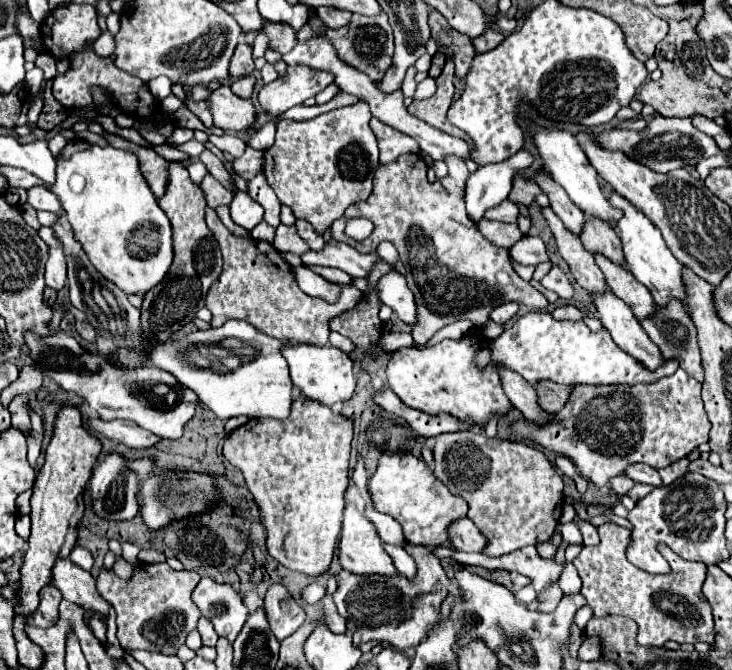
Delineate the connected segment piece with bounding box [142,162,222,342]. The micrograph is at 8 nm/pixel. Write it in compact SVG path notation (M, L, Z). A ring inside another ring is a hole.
M180 162L168 164L168 176L170 180L166 192L158 200L158 204L172 224L174 262L164 280L150 292L146 292L142 302L142 334L146 334L148 338L158 338L160 342L168 340L178 328L182 328L186 322L194 318L196 310L204 306L202 298L206 296L210 284L222 272L222 256L218 252L218 244L204 222L204 192L198 184L192 182L186 166L182 166Z

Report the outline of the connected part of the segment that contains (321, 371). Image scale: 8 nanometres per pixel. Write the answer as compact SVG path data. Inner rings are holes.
M290 344L282 348L282 356L286 358L290 366L290 378L300 392L316 400L324 406L332 406L336 402L344 402L354 394L356 388L356 376L354 376L354 364L346 352L334 346L310 346L310 344Z

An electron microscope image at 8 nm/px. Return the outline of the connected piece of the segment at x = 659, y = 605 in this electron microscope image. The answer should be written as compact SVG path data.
M598 526L598 536L600 544L584 546L572 562L582 578L580 594L592 608L594 618L630 616L638 624L636 642L640 646L664 646L666 640L674 640L678 644L694 644L698 640L708 644L714 642L712 610L700 592L706 578L704 564L682 560L662 544L660 552L668 560L670 572L648 574L626 558L626 548L630 546L630 530L620 526Z

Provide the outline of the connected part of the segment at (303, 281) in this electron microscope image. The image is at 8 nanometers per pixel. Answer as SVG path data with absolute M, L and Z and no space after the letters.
M296 266L292 268L296 280L298 280L298 286L310 294L310 296L320 296L320 298L326 298L328 302L336 302L338 300L338 294L340 294L340 286L332 284L332 282L326 282L320 274L312 272L308 266Z

